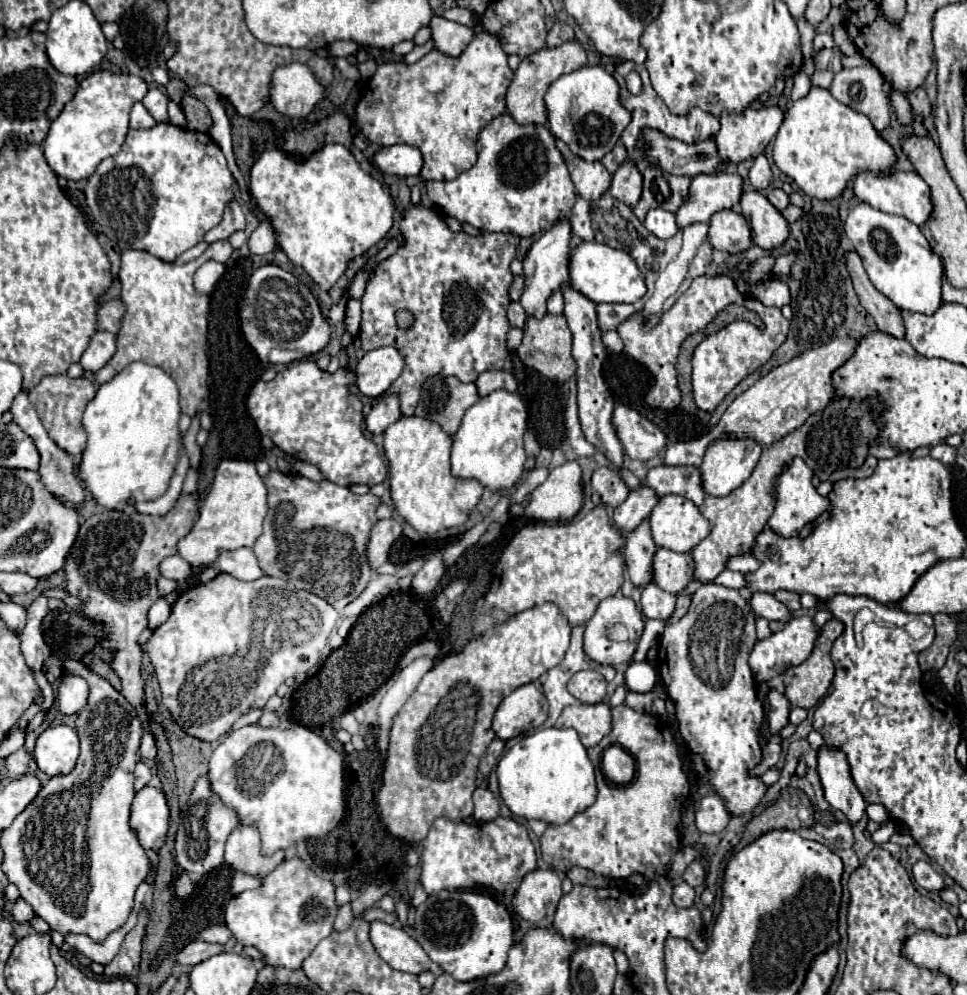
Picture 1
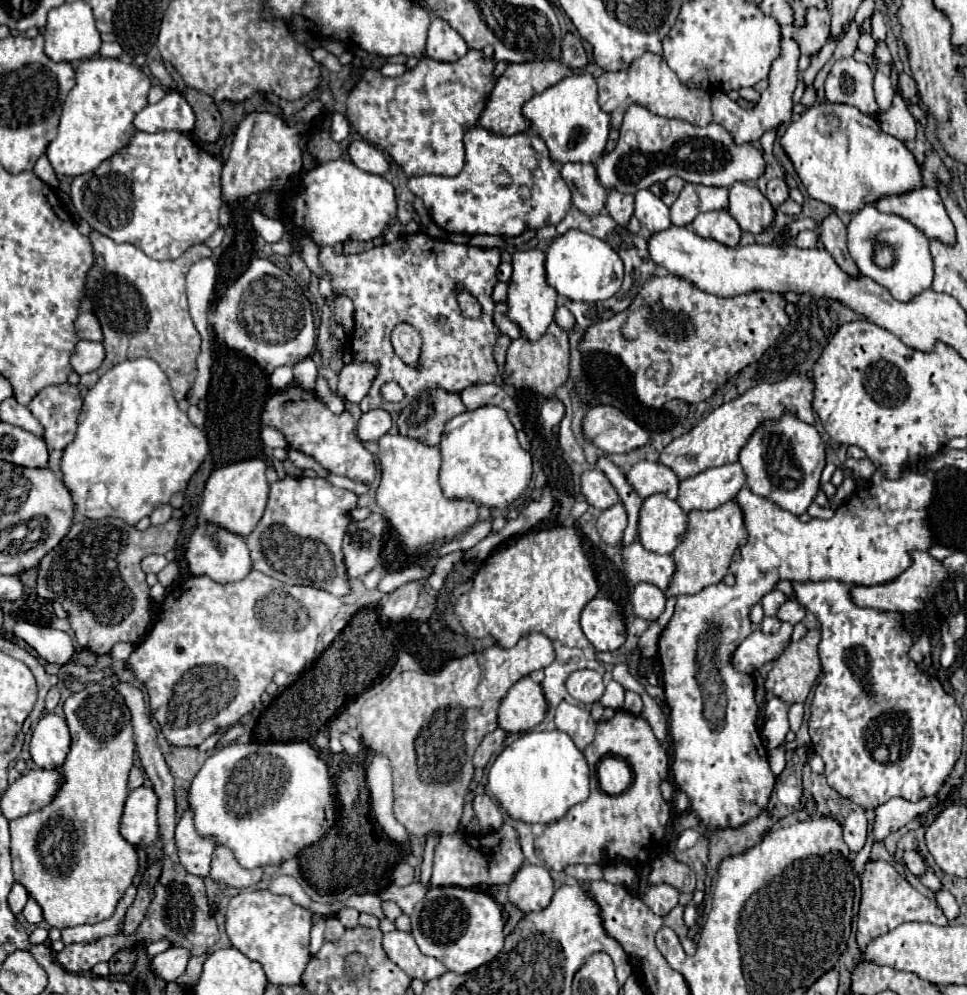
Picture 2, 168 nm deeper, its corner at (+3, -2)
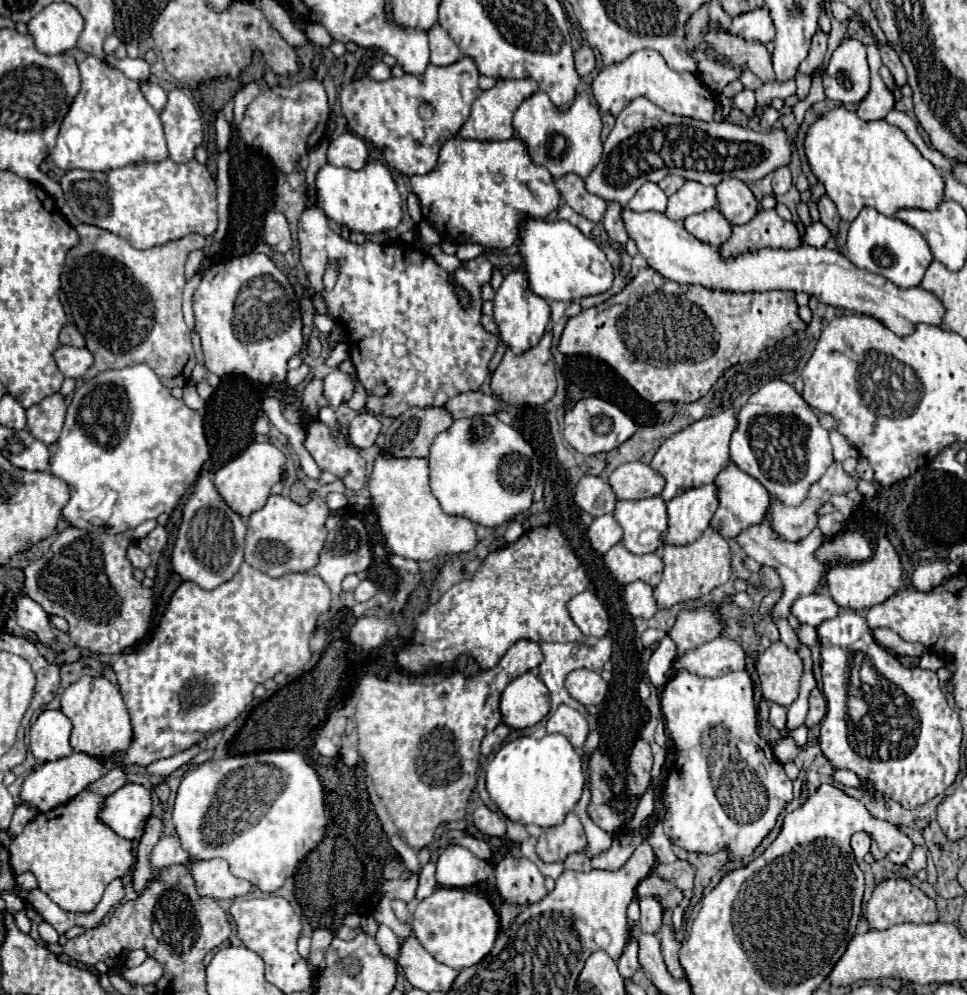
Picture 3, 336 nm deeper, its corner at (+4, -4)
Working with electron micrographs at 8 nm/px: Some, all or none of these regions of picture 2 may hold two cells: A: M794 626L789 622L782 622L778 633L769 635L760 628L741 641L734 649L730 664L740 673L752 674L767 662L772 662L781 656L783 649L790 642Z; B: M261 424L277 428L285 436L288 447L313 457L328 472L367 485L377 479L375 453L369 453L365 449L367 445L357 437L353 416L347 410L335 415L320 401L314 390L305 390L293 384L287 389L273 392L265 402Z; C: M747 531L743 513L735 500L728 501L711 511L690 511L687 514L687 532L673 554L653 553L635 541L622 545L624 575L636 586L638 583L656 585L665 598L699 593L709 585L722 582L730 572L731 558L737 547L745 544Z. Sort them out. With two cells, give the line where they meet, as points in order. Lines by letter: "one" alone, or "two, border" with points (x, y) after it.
A: one
B: one
C: two, border (672, 554), (674, 570), (668, 587), (663, 591)

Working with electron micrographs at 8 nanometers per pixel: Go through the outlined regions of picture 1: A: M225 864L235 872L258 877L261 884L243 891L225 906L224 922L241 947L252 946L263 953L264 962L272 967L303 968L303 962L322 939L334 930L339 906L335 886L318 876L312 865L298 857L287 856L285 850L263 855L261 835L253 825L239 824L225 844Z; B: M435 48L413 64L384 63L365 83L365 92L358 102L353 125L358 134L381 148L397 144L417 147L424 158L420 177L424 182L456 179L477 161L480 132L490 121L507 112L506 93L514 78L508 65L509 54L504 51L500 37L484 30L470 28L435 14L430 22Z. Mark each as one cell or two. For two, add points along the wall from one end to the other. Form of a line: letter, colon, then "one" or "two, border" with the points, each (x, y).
A: two, border (287, 856), (272, 870), (258, 877)
B: two, border (477, 30), (456, 56), (451, 56), (434, 48)

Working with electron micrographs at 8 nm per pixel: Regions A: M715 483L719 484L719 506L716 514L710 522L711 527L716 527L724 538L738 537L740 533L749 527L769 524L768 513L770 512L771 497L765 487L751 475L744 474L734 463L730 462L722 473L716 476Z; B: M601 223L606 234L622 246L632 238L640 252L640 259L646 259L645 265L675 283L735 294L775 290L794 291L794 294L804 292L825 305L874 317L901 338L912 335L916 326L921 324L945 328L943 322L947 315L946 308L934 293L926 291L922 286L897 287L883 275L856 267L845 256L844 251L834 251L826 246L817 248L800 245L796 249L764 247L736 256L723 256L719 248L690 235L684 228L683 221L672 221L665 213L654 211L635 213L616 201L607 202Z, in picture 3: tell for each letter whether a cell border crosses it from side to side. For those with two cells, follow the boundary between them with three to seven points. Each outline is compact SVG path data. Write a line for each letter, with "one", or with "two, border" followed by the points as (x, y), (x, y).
A: one
B: two, border (624, 207), (621, 219), (629, 237)

